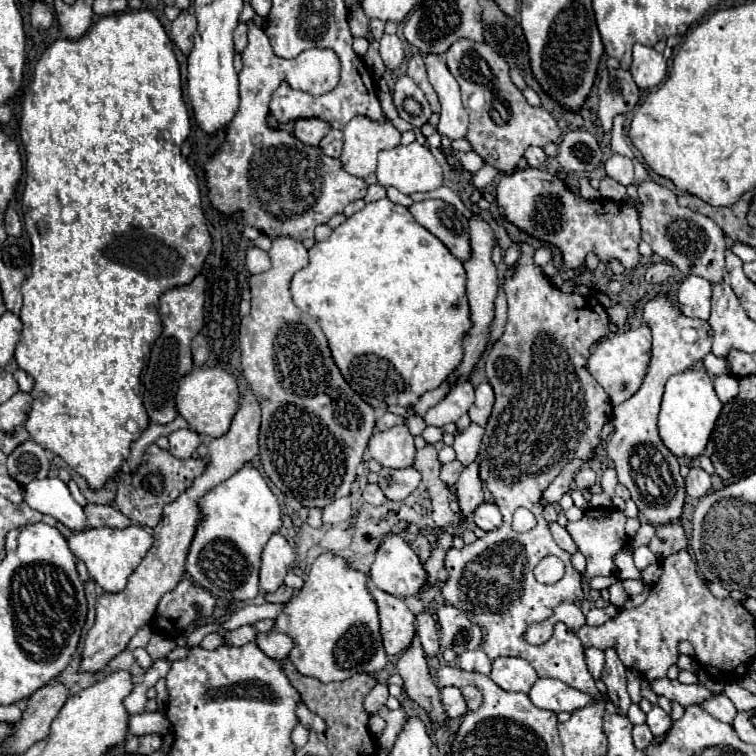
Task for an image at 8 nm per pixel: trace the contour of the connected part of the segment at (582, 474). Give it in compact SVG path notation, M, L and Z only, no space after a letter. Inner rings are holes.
M584 466L584 468L576 474L576 478L574 478L574 484L576 484L578 490L590 488L594 482L596 482L596 474L594 474L594 470L592 470L590 466Z

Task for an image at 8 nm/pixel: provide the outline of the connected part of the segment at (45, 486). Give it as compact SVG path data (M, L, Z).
M60 478L32 480L24 486L24 502L40 514L54 516L74 532L86 528L82 506L72 498L66 482L62 482Z

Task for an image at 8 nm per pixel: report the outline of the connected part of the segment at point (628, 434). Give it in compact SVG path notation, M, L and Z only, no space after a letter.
M656 296L644 306L644 322L652 330L652 358L648 364L646 378L640 390L614 408L612 422L616 426L614 436L608 440L608 458L614 462L618 482L630 490L632 500L638 506L640 518L652 526L674 524L682 516L686 484L680 476L680 466L676 456L662 444L658 436L658 410L662 402L664 384L670 376L684 372L692 364L700 362L712 348L710 324L704 320L694 320L682 316L668 298Z

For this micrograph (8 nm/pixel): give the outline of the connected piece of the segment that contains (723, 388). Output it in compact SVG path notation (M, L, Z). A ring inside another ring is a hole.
M724 374L724 376L716 376L714 378L714 388L716 388L716 394L722 402L728 402L732 400L736 394L738 394L738 380L730 374Z

